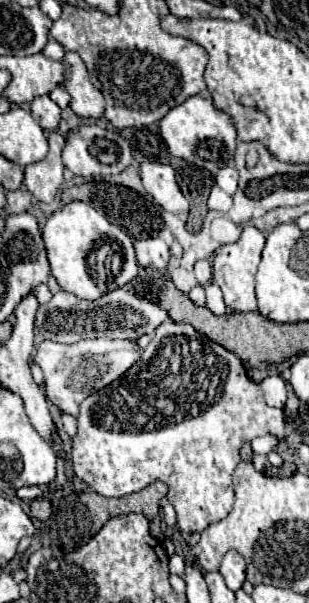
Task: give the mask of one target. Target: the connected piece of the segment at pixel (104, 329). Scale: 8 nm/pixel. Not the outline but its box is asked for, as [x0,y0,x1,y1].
[36,288,168,344]

